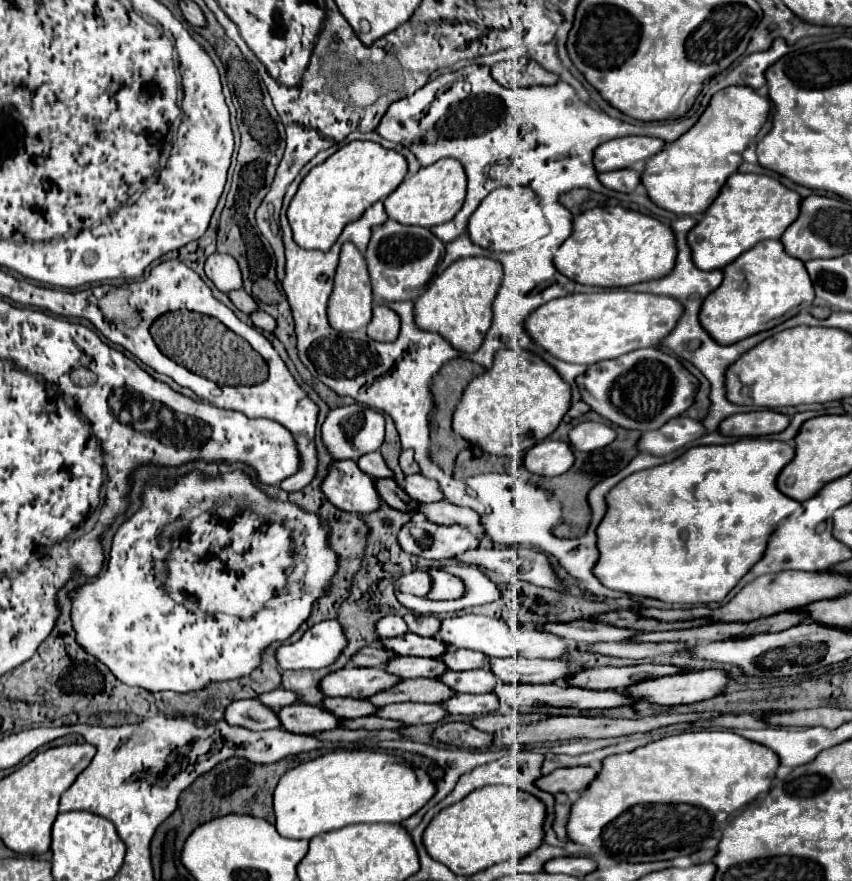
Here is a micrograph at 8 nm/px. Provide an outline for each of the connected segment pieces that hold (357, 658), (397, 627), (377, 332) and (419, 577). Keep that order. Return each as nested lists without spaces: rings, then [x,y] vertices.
[[[370,645],[368,649],[360,649],[360,653],[352,655],[352,663],[358,667],[382,667],[390,657],[394,657],[394,653],[388,653],[378,645]]]
[[[382,617],[378,623],[376,623],[376,635],[378,637],[398,637],[398,635],[404,635],[408,629],[406,629],[406,623],[402,617]]]
[[[386,305],[372,309],[372,321],[366,327],[368,339],[374,341],[394,341],[400,331],[400,317]]]
[[[426,571],[406,573],[406,575],[402,575],[402,577],[396,579],[394,589],[402,591],[402,593],[412,593],[412,595],[424,597],[430,591],[430,575]]]

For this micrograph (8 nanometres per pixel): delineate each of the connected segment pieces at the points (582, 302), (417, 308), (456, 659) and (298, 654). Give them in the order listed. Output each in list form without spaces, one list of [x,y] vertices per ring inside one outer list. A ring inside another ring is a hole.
[[[636,291],[572,293],[552,299],[532,311],[524,329],[530,339],[560,361],[592,365],[602,359],[616,359],[642,347],[658,345],[678,323],[682,307],[672,297]]]
[[[470,257],[456,261],[436,275],[428,289],[414,301],[414,323],[418,329],[442,335],[454,349],[474,353],[492,323],[492,299],[502,281],[502,265],[488,257]]]
[[[448,649],[446,653],[442,653],[438,657],[448,669],[458,669],[458,671],[466,671],[466,669],[480,669],[486,663],[486,655],[484,653],[476,653],[476,651],[468,651],[468,649]]]
[[[320,621],[310,627],[300,641],[280,645],[276,661],[280,669],[320,669],[336,661],[346,645],[344,631],[338,621]]]

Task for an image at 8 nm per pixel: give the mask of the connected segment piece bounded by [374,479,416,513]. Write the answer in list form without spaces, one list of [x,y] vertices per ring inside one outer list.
[[[374,479],[374,487],[378,491],[378,495],[382,497],[382,501],[386,501],[390,507],[414,513],[416,511],[416,503],[412,505],[410,499],[406,497],[406,493],[402,493],[404,489],[400,489],[392,479]]]

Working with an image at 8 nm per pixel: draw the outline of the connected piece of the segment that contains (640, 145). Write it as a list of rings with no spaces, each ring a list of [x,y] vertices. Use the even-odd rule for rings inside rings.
[[[618,137],[610,139],[594,151],[594,169],[598,173],[630,167],[640,159],[650,159],[664,147],[656,137]]]

